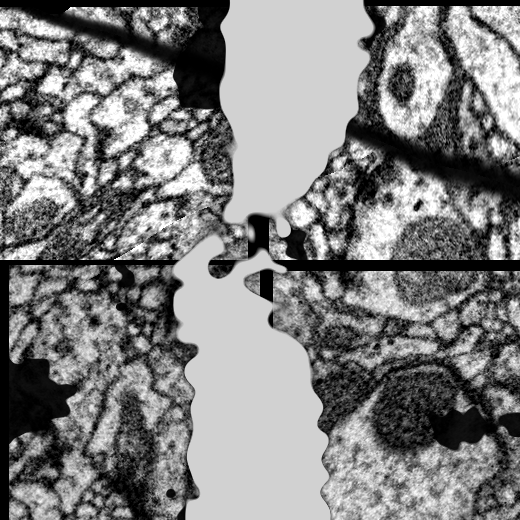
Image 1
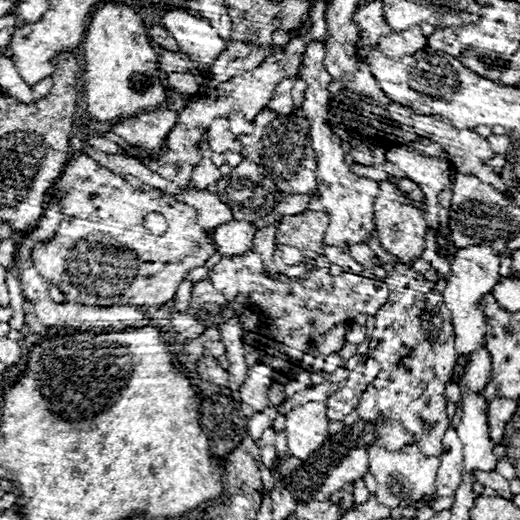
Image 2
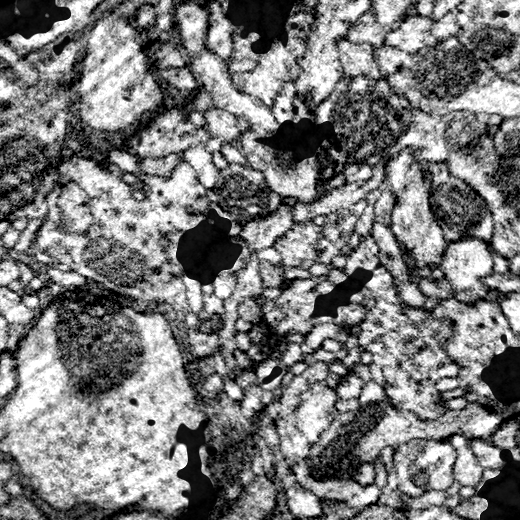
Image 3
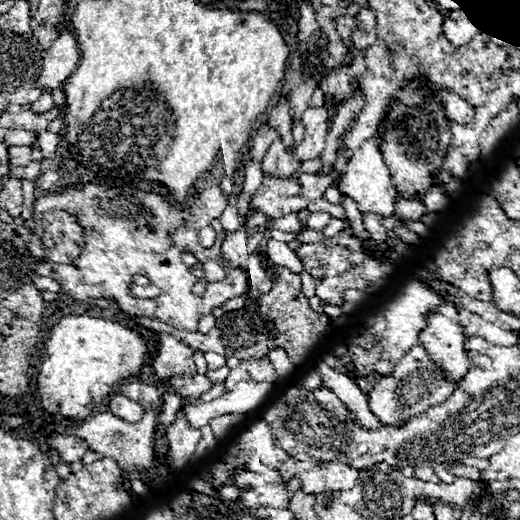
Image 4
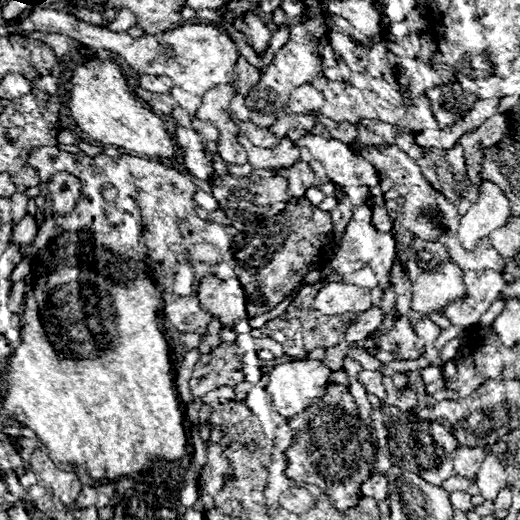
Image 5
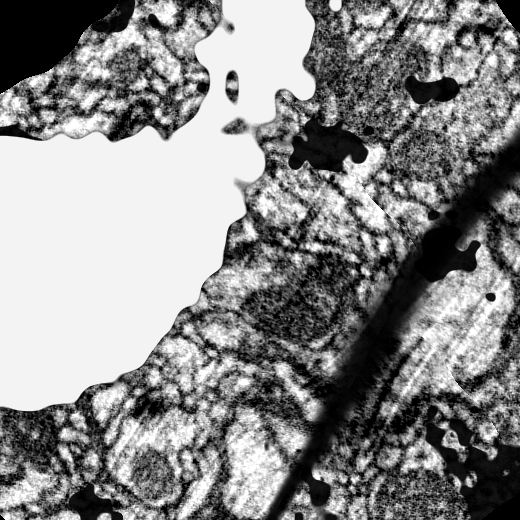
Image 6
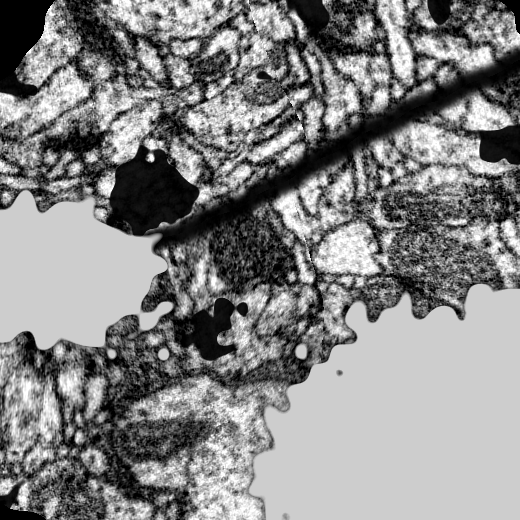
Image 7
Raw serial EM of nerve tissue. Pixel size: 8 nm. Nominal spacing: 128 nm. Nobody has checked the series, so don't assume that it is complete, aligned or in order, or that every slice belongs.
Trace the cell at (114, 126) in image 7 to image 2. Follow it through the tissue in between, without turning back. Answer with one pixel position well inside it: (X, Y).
(249, 94)

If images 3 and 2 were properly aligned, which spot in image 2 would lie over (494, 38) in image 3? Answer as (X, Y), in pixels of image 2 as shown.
(484, 52)

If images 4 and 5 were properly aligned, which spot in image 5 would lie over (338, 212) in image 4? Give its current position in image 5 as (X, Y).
(284, 364)

